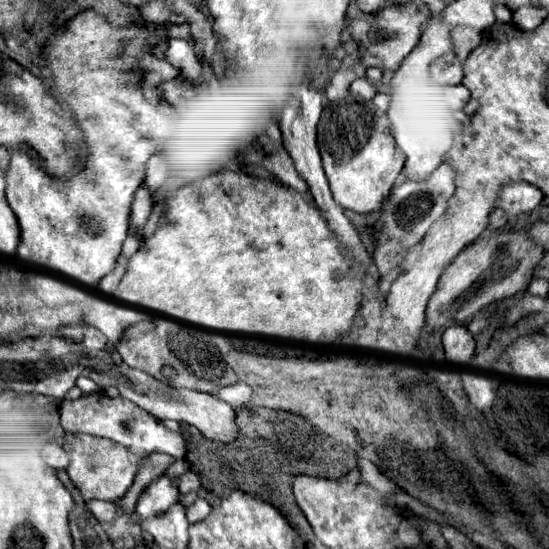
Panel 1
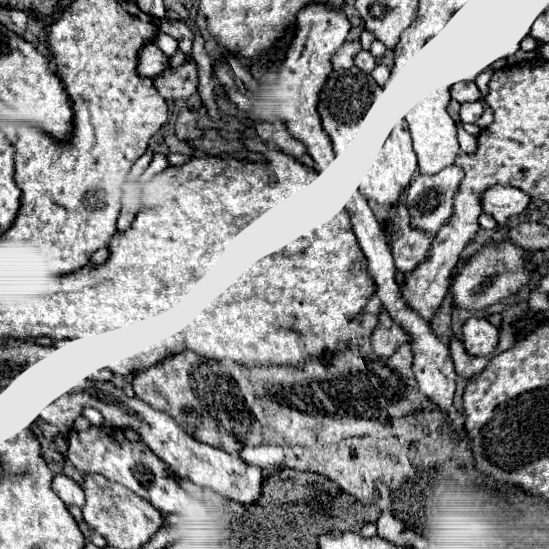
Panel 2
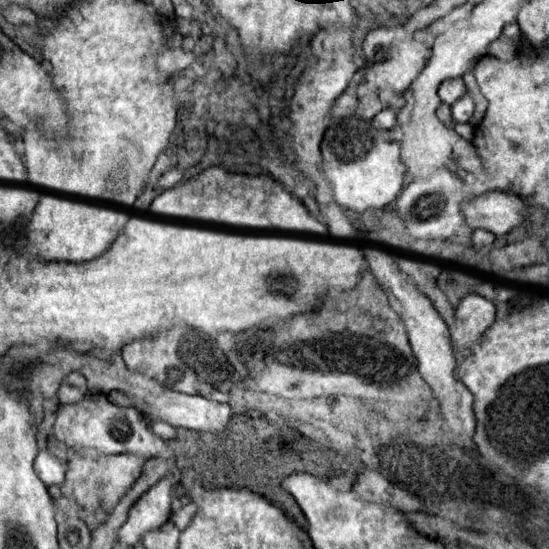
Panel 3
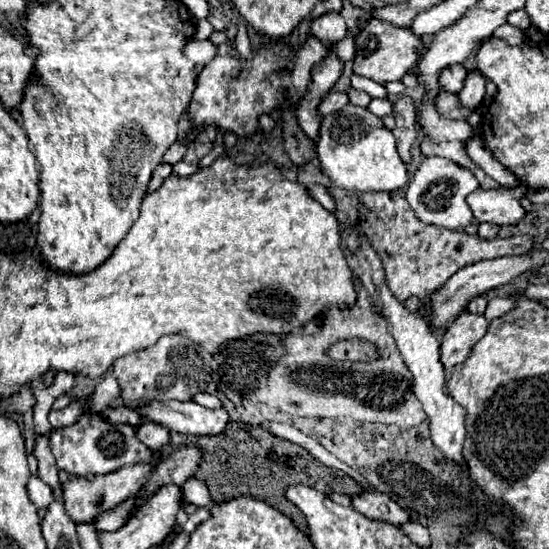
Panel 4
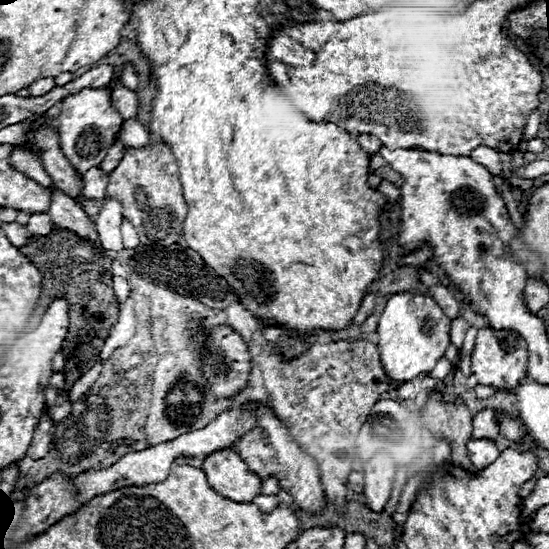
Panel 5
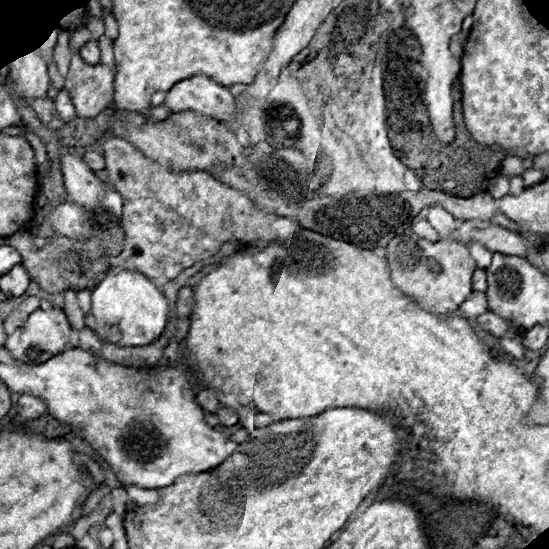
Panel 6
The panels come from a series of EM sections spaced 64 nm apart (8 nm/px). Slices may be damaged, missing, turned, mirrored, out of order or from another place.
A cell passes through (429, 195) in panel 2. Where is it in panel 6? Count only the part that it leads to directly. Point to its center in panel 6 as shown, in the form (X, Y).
(103, 222)

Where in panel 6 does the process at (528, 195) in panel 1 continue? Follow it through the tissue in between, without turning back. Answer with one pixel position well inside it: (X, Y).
(83, 188)

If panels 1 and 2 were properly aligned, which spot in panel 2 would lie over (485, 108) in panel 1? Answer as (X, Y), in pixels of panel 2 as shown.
(494, 124)

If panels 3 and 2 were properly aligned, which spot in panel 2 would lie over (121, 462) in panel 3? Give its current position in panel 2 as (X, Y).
(144, 506)

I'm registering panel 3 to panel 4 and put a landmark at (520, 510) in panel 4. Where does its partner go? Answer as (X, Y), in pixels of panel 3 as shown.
(533, 498)

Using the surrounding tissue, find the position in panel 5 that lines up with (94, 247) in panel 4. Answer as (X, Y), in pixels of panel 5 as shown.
(286, 79)

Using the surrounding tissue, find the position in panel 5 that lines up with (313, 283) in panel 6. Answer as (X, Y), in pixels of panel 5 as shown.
(255, 248)

